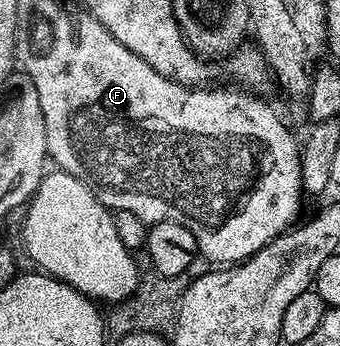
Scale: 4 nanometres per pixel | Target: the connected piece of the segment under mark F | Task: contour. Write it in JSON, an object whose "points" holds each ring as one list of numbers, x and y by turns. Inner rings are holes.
{"points":[[83,16,74,23,76,38,68,38,68,28,58,28,53,31,53,38,43,50,33,50,32,40,27,29,17,31,16,52,20,54,22,70,29,74,38,88,39,103,42,104,42,114,45,116,46,142,48,158,70,176,82,180,93,192,96,198,109,210,115,212,125,210,134,212,146,223,177,222,190,232,194,232,194,240,198,244,200,254,208,257,212,264,239,264,251,254,257,254,267,242,273,242,279,234,285,233,301,217,300,198,302,199,302,172,300,171,300,146,298,138,288,131,288,126,276,115,276,110,268,102,255,98,255,93,244,88,227,90,224,86,216,86,208,90,207,85,183,86,181,82,173,82,171,78,159,74,142,60,142,56,134,56,126,44,118,44,101,22,91,16]]}

